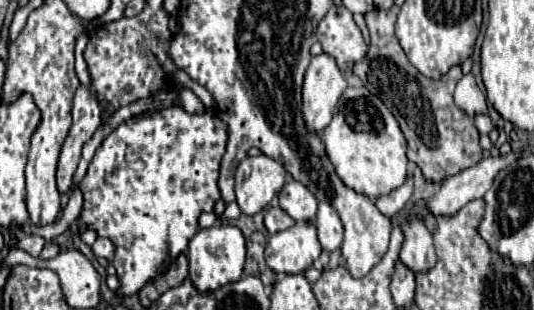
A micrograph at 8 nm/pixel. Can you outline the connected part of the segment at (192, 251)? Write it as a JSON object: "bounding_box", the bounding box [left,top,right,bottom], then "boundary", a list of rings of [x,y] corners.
{"bounding_box":[187,224,245,294],"boundary":[[[215,224],[211,228],[199,230],[187,248],[187,260],[189,260],[189,280],[193,286],[205,294],[213,292],[219,286],[225,286],[229,282],[237,282],[243,274],[245,266],[245,238],[239,228],[235,226],[223,226]]]}

